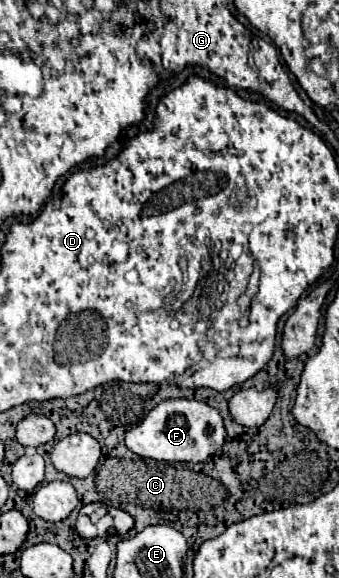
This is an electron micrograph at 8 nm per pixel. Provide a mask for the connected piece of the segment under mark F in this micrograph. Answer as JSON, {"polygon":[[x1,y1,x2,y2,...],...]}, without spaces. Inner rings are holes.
{"polygon":[[167,399,125,435,125,445,139,457,165,463,203,463,225,443,225,427,217,409,203,401]]}

